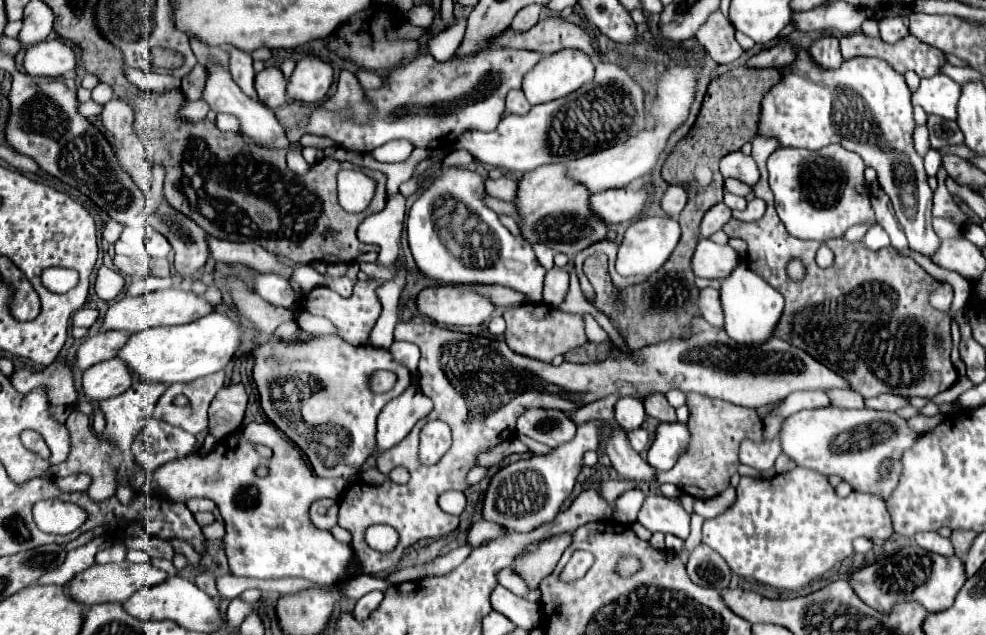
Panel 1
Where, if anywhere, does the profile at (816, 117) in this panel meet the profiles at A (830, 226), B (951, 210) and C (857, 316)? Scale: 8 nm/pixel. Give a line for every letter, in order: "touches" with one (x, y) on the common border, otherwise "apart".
A: touches (828, 145)
B: touches (932, 204)
C: touches (773, 137)

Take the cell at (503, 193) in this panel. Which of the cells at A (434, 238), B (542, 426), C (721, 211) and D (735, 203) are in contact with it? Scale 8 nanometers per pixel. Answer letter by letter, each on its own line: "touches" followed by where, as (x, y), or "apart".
A: touches (485, 187)
B: apart
C: apart
D: apart

